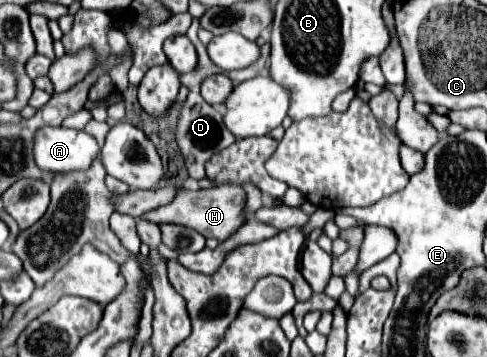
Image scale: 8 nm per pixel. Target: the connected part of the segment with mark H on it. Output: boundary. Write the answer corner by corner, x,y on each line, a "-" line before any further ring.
212,186
208,190
196,190
196,192
178,188
170,204
150,210
148,214
142,214
142,220
154,222
154,224
180,224
180,226
196,230
204,238
224,240
240,224
244,224
244,212
242,212
244,202
246,202
246,192
240,186

